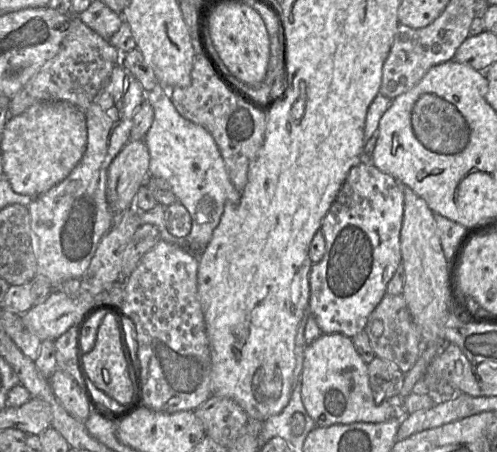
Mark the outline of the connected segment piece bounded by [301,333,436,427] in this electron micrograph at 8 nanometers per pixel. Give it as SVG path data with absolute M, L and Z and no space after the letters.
M340 333L322 334L304 351L302 371L302 403L316 426L355 422L381 423L393 417L409 415L433 407L432 394L410 393L404 399L376 403L370 387L368 365L357 352L352 338Z

